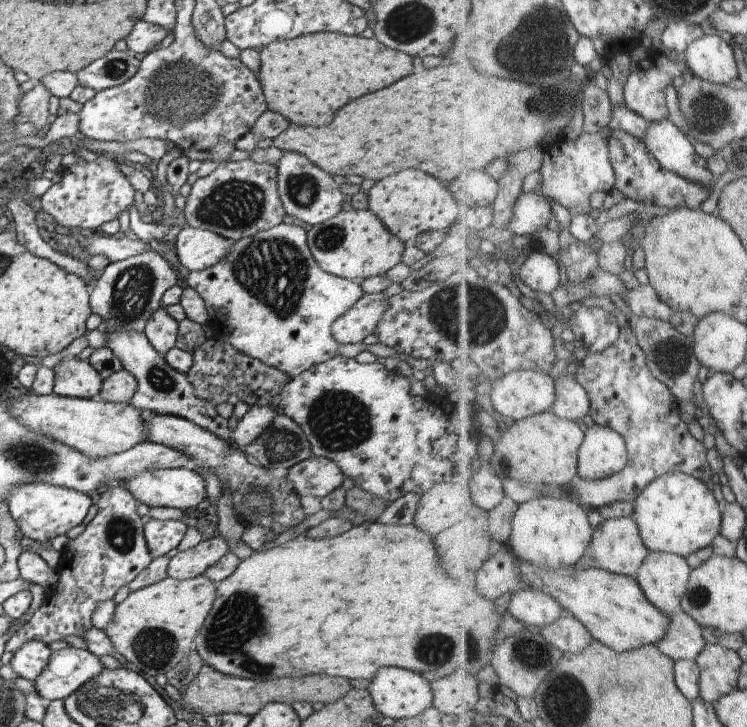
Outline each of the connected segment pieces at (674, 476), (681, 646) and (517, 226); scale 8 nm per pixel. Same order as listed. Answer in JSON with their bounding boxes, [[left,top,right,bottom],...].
[[634,471,727,557],[659,608,709,662],[509,192,554,235]]

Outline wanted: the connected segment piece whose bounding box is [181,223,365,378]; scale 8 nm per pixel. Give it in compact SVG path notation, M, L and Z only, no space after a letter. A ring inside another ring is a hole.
M286 223L234 241L227 258L213 267L190 271L188 278L181 281L204 299L214 336L230 344L236 342L239 353L252 352L252 358L284 371L290 378L302 374L313 364L338 356L339 343L331 333L332 323L365 294L360 282L322 270L308 248L306 230Z

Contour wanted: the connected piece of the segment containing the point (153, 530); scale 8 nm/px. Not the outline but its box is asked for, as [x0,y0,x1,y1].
[143,519,188,559]

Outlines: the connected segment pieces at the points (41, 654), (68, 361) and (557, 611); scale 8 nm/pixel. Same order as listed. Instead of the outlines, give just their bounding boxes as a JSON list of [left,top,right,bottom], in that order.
[[9,640,52,682],[52,358,103,399],[508,589,567,627]]

